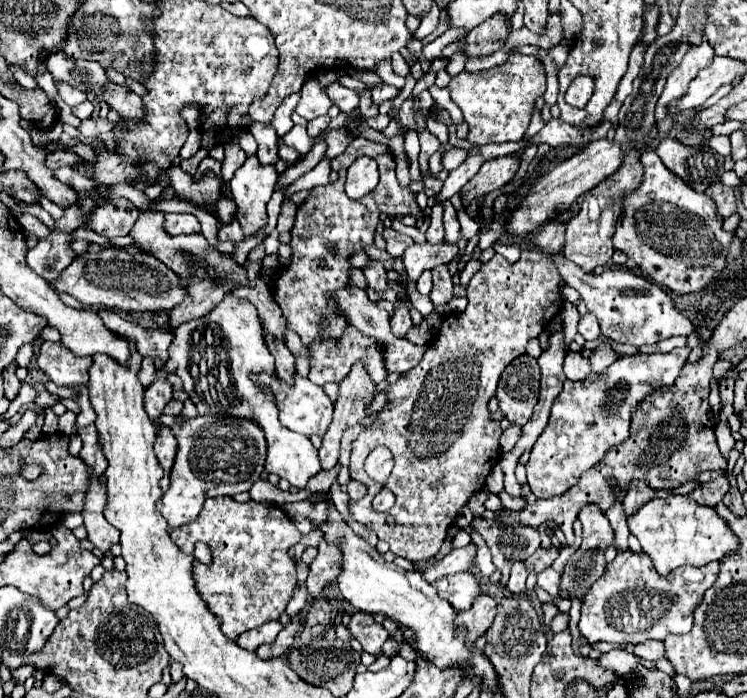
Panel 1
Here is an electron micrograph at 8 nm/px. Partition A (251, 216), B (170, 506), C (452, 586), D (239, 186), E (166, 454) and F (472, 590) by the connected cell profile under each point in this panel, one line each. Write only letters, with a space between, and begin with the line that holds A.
A D
B
C F
E

